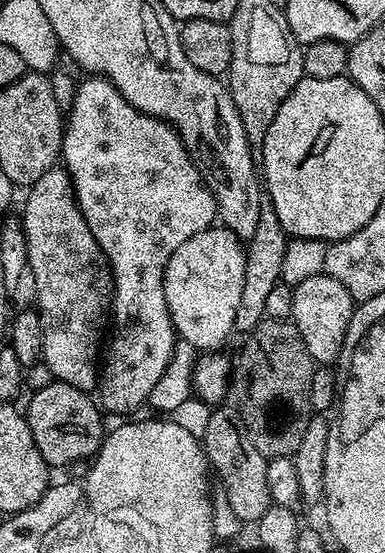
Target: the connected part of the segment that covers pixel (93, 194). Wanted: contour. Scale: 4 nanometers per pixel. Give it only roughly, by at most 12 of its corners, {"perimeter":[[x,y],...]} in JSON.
{"perimeter":[[103,76],[63,169],[112,271],[112,414],[176,353],[170,256],[217,221],[180,135]]}

